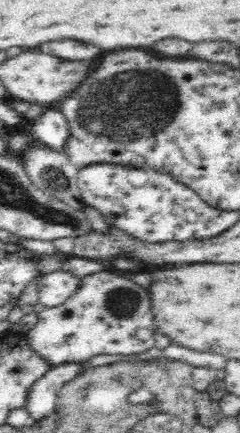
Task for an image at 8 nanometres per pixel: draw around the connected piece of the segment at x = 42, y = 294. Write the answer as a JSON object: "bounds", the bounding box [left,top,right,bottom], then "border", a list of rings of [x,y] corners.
{"bounds":[38,269,81,307],"border":[[[59,269],[42,273],[38,279],[39,303],[46,307],[56,307],[65,303],[79,288],[81,278],[70,270]]]}

